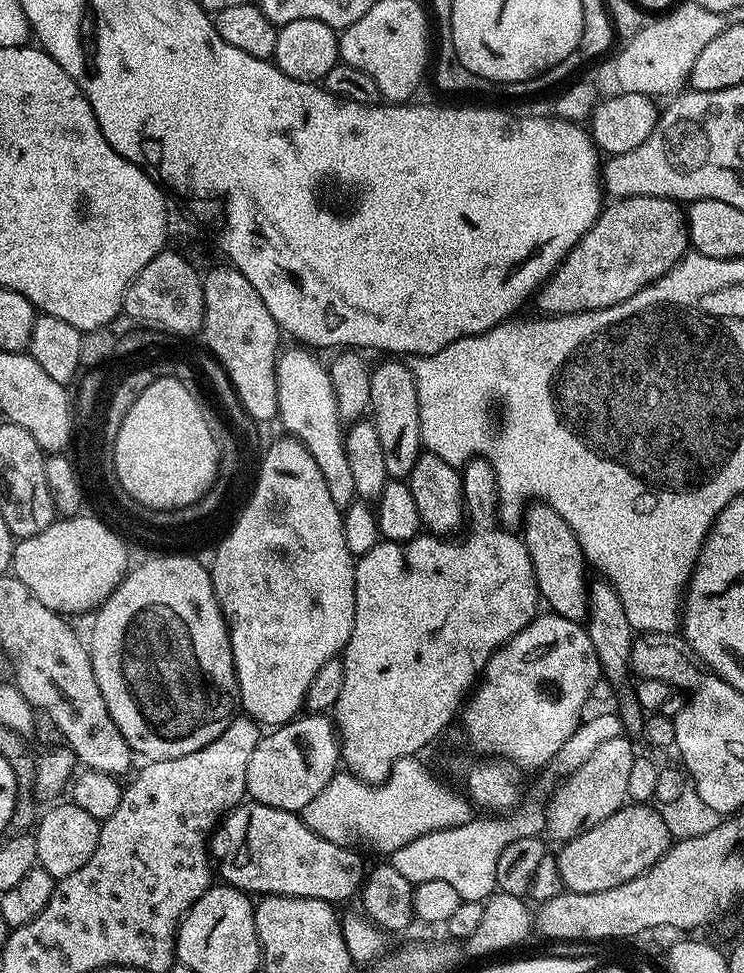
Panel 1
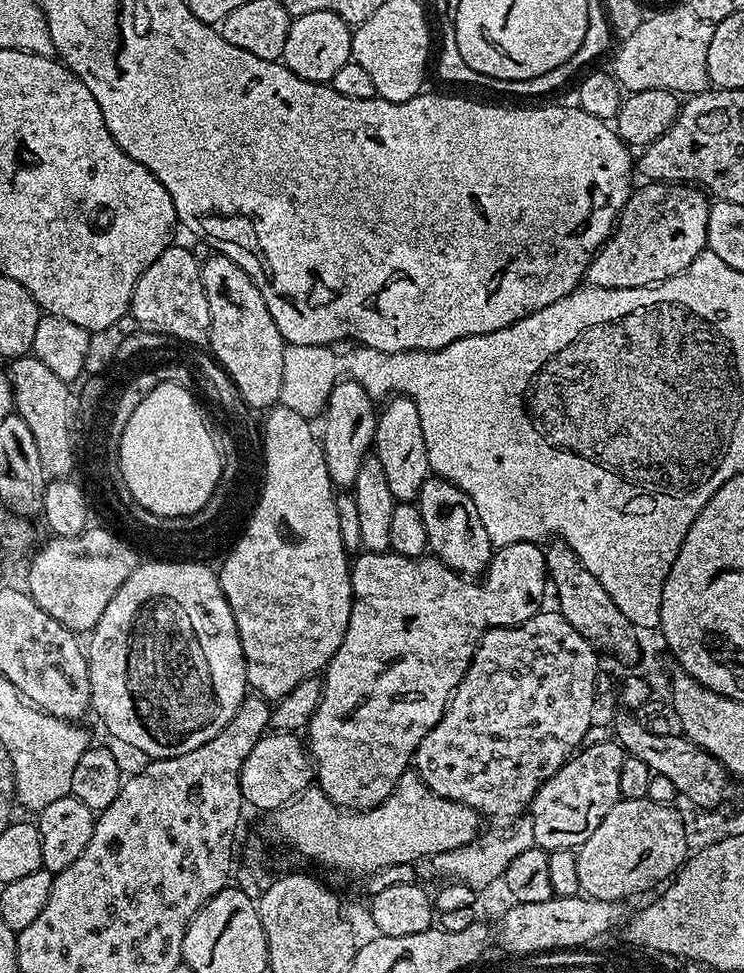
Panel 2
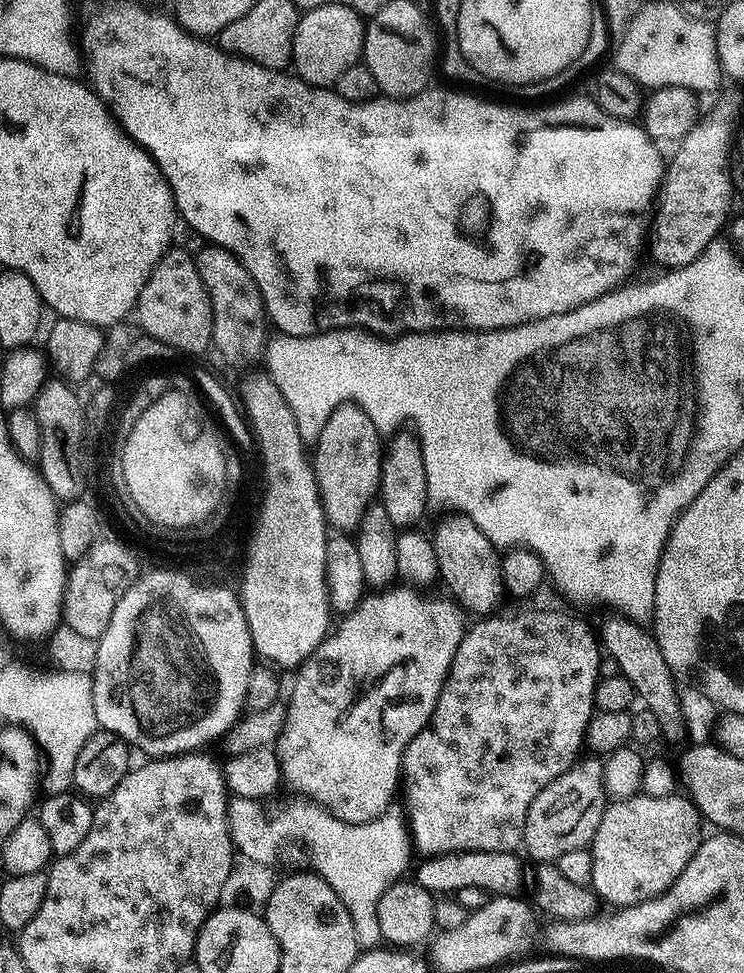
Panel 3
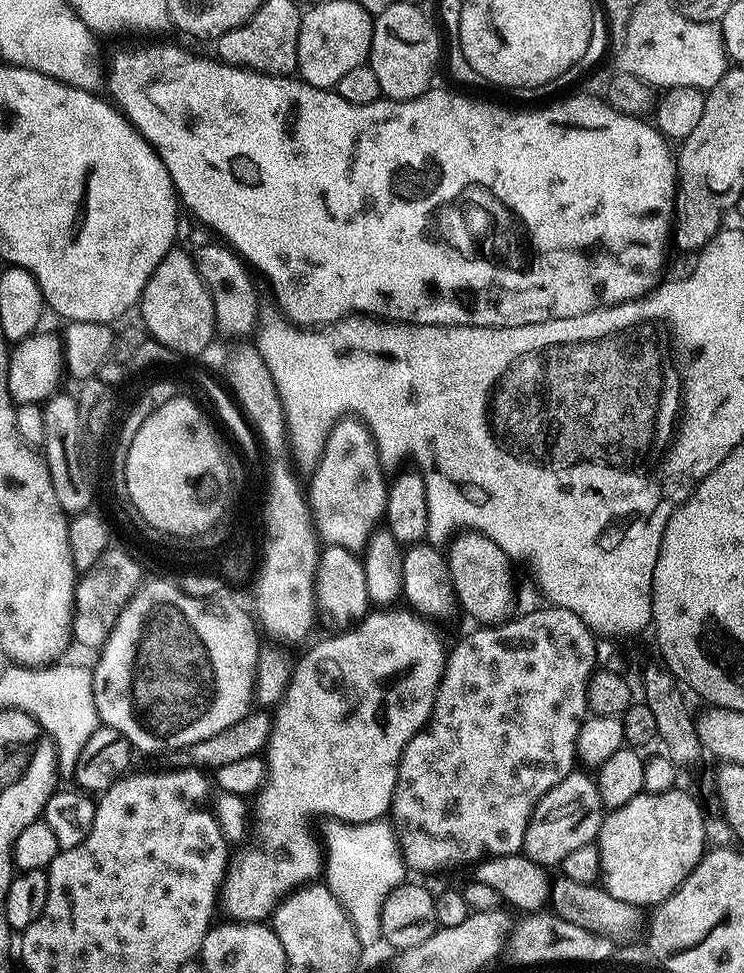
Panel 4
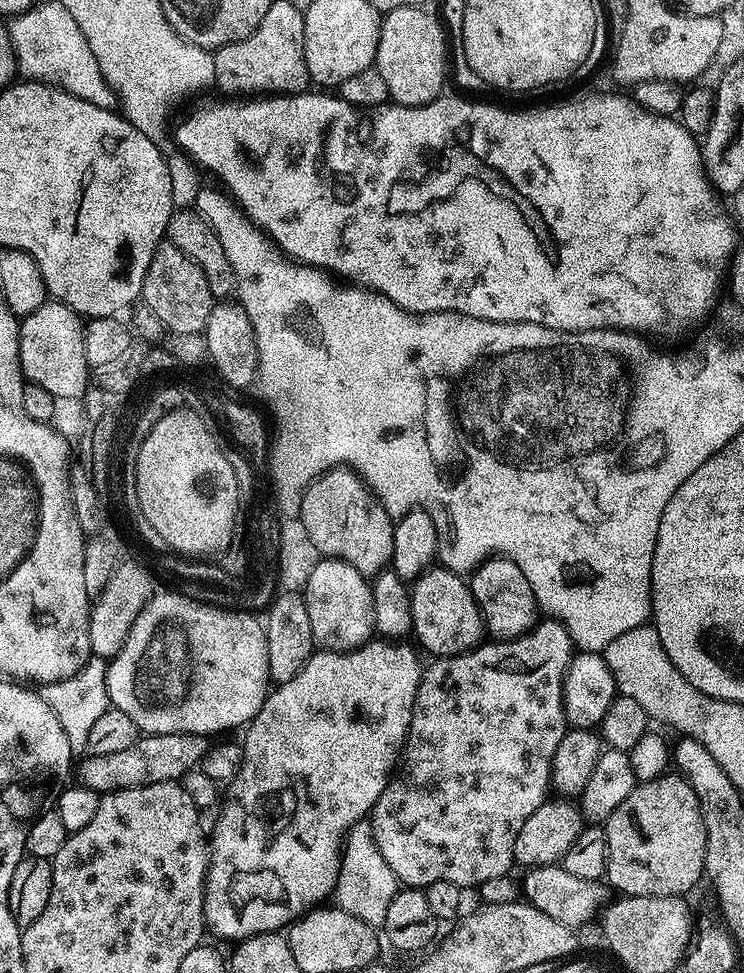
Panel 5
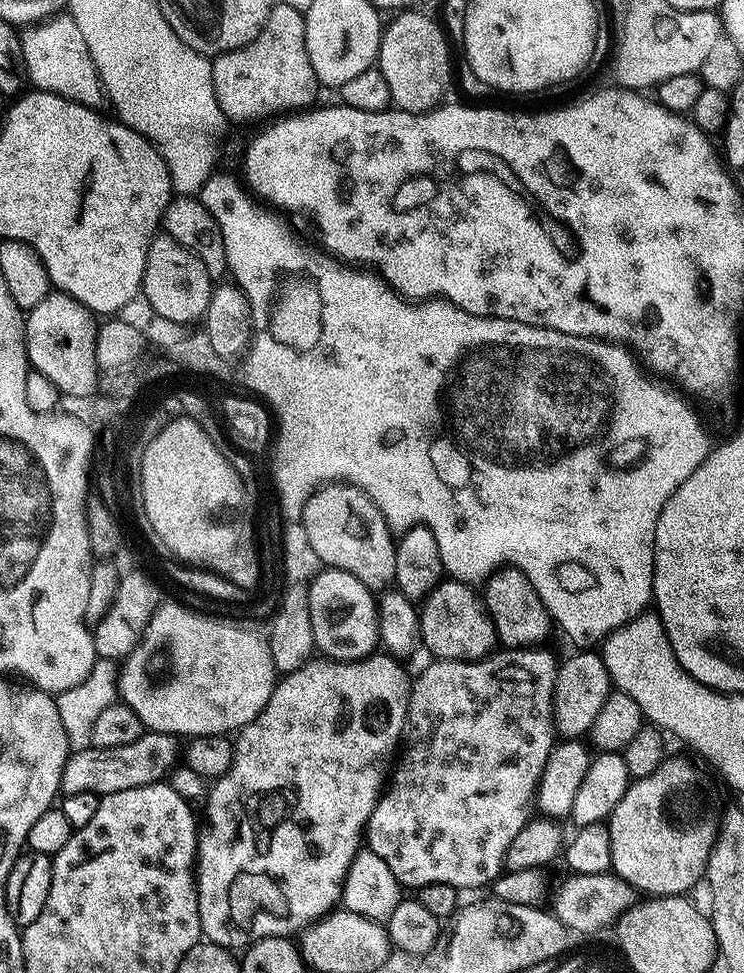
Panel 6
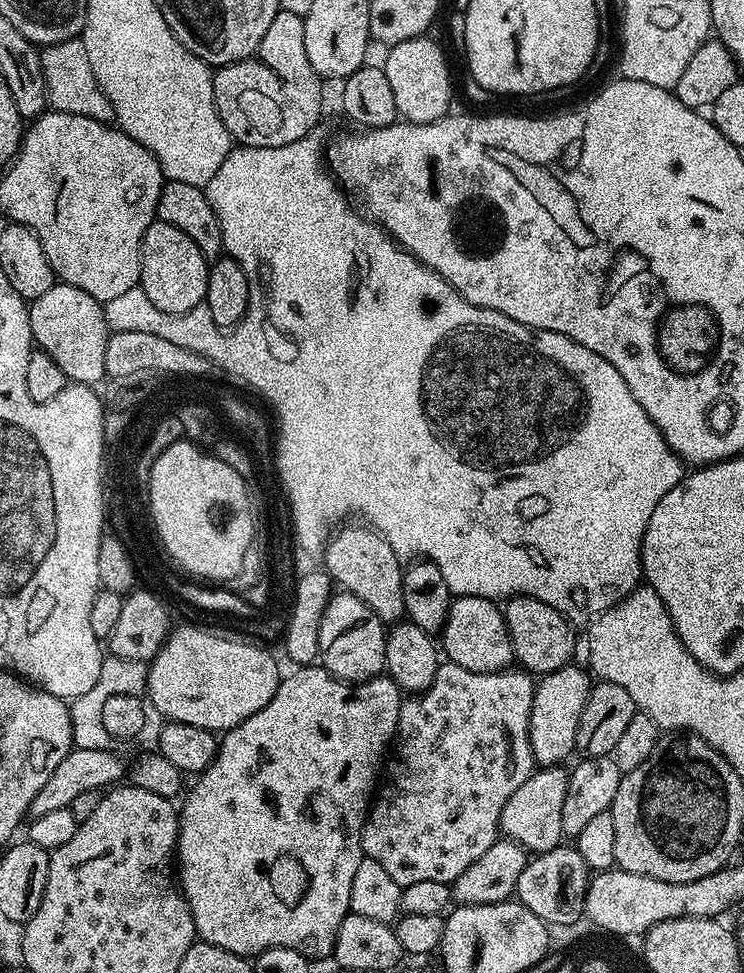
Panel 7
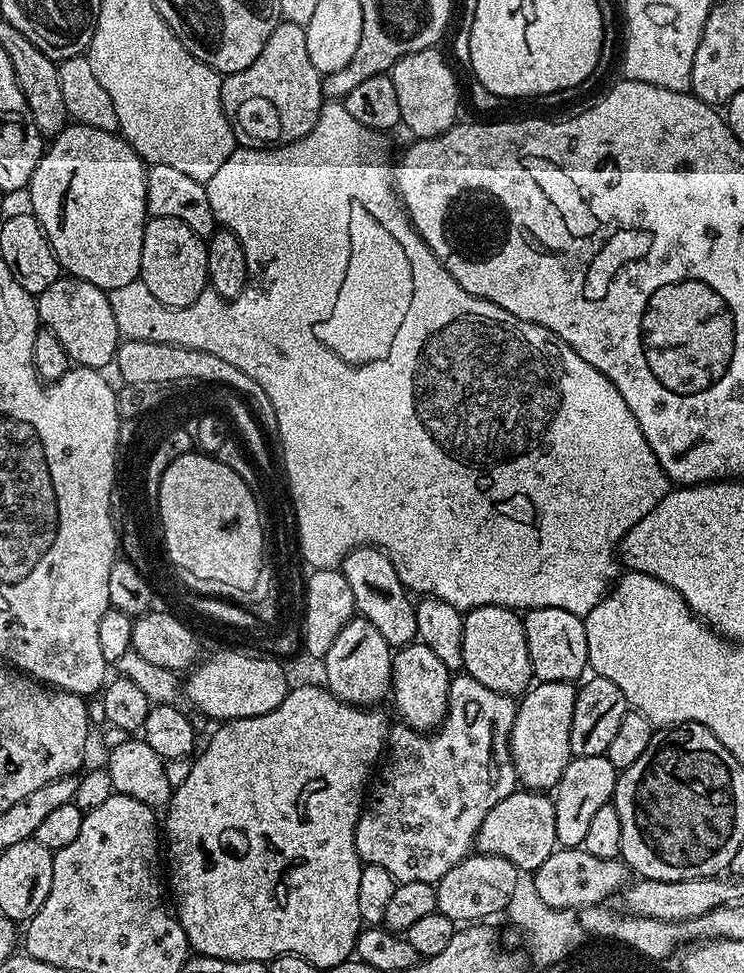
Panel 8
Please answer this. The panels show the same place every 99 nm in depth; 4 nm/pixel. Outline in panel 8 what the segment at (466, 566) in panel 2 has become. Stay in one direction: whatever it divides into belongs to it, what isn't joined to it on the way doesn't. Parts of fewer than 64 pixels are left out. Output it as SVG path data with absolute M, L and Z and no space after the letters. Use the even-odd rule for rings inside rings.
M530 608L523 613L522 619L526 630L526 650L530 650L532 675L539 683L570 684L579 681L589 671L586 626L581 617L570 614L570 610Z

